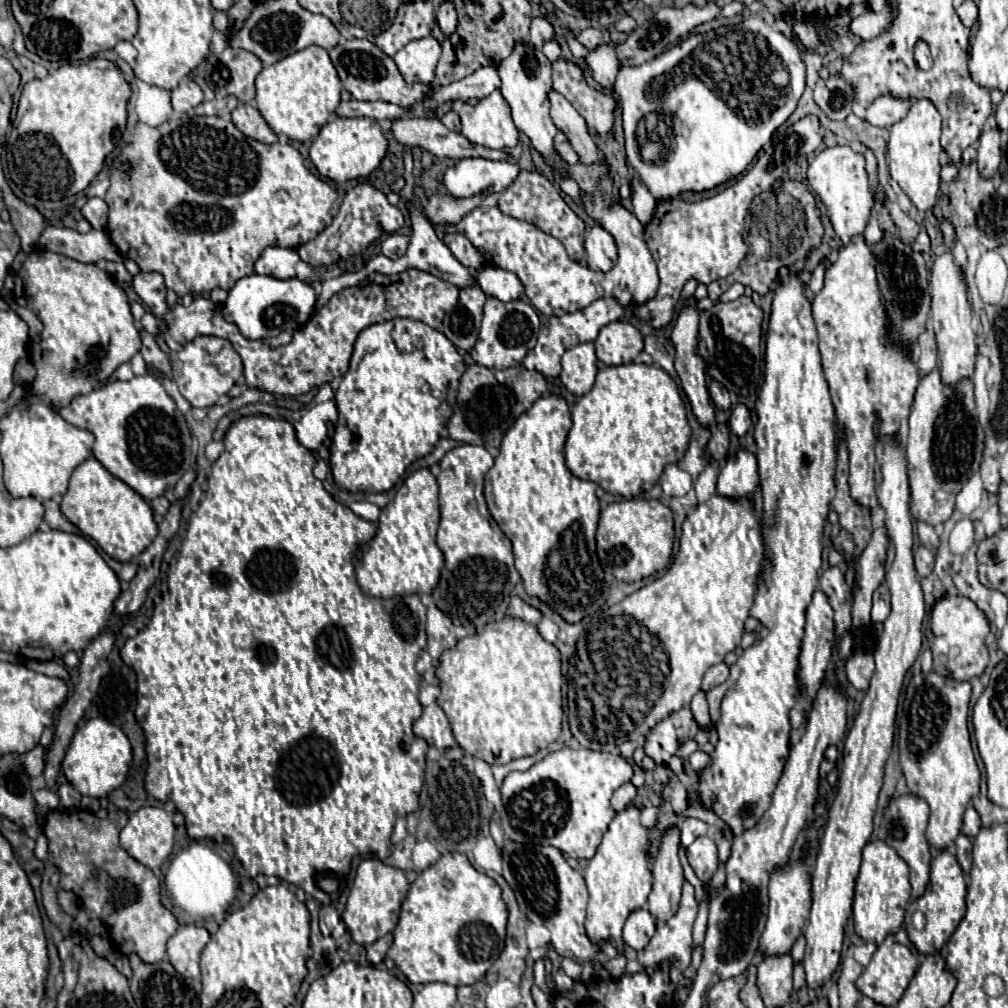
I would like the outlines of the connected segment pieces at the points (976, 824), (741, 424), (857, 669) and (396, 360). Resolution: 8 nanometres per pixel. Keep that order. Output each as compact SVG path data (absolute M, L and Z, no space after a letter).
M969 805L967 811L965 811L965 817L963 817L963 833L967 837L975 837L977 833L981 831L981 821L979 821L979 813Z
M737 405L733 407L731 411L731 417L729 417L729 425L731 425L731 431L739 437L743 437L747 433L747 429L751 427L751 417L749 417L749 409L745 405Z
M861 651L861 653L853 655L853 657L849 657L847 667L845 667L845 671L849 675L849 683L853 683L855 689L865 691L865 687L869 687L869 679L873 675L873 667L875 667L875 663L873 663L873 655L871 653Z
M391 319L363 329L355 341L349 371L345 373L335 403L339 421L331 443L331 471L335 483L351 493L389 491L405 473L405 469L429 455L453 415L459 379L465 373L465 361L457 347L437 329L413 319Z

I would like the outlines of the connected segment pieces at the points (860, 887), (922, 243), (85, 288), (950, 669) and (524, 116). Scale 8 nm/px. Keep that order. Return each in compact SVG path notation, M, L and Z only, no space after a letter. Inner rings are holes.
M885 841L867 843L863 849L861 869L855 881L855 899L853 899L855 933L861 935L861 939L865 941L877 945L883 943L887 935L901 929L909 899L911 899L911 885L907 863Z
M922 228L921 233L915 238L912 249L914 252L927 253L930 250L931 243L927 231Z
M37 249L27 255L17 273L13 293L25 295L27 307L43 321L41 335L31 339L31 361L37 377L29 385L29 393L51 407L63 407L73 397L93 391L141 349L125 291L95 263L79 263Z
M945 595L939 599L931 611L929 621L929 645L933 653L933 667L943 677L953 677L957 681L969 681L973 677L979 677L987 663L989 653L985 645L985 637L989 633L989 623L981 611L977 611L977 605L961 595Z
M517 41L511 55L497 65L497 73L501 79L499 91L511 107L517 129L531 139L533 147L547 159L551 167L557 169L559 175L567 177L567 165L561 163L561 159L557 159L557 153L553 151L553 137L557 133L557 127L549 117L551 105L547 97L551 91L551 61L541 53L539 47L529 47L527 41Z

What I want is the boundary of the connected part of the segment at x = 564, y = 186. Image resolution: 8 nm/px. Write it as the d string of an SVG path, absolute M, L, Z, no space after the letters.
M571 178L559 181L561 191L569 195L574 201L581 204L581 193L578 184Z

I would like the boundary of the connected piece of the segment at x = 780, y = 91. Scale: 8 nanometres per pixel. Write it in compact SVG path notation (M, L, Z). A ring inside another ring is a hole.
M749 15L737 25L719 27L717 31L703 35L691 35L641 67L621 67L613 89L621 97L629 163L641 179L645 179L645 185L655 199L671 199L679 197L683 191L713 189L745 171L757 151L771 141L775 129L781 127L795 111L805 89L805 65L791 39L775 35L775 31L765 25L763 17ZM647 113L665 115L667 135L661 139L665 151L661 163L643 161L639 153L637 127Z

